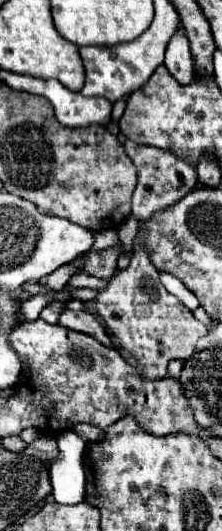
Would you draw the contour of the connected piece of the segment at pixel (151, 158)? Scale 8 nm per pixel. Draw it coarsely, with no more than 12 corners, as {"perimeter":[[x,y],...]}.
{"perimeter":[[125,142],[139,170],[131,216],[155,212],[197,186],[197,168],[171,150]]}

